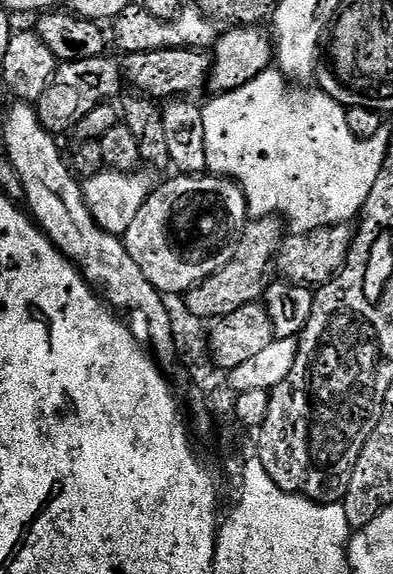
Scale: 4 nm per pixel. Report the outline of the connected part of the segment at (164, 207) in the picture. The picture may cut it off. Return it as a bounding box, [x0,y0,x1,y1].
[122,174,248,294]

